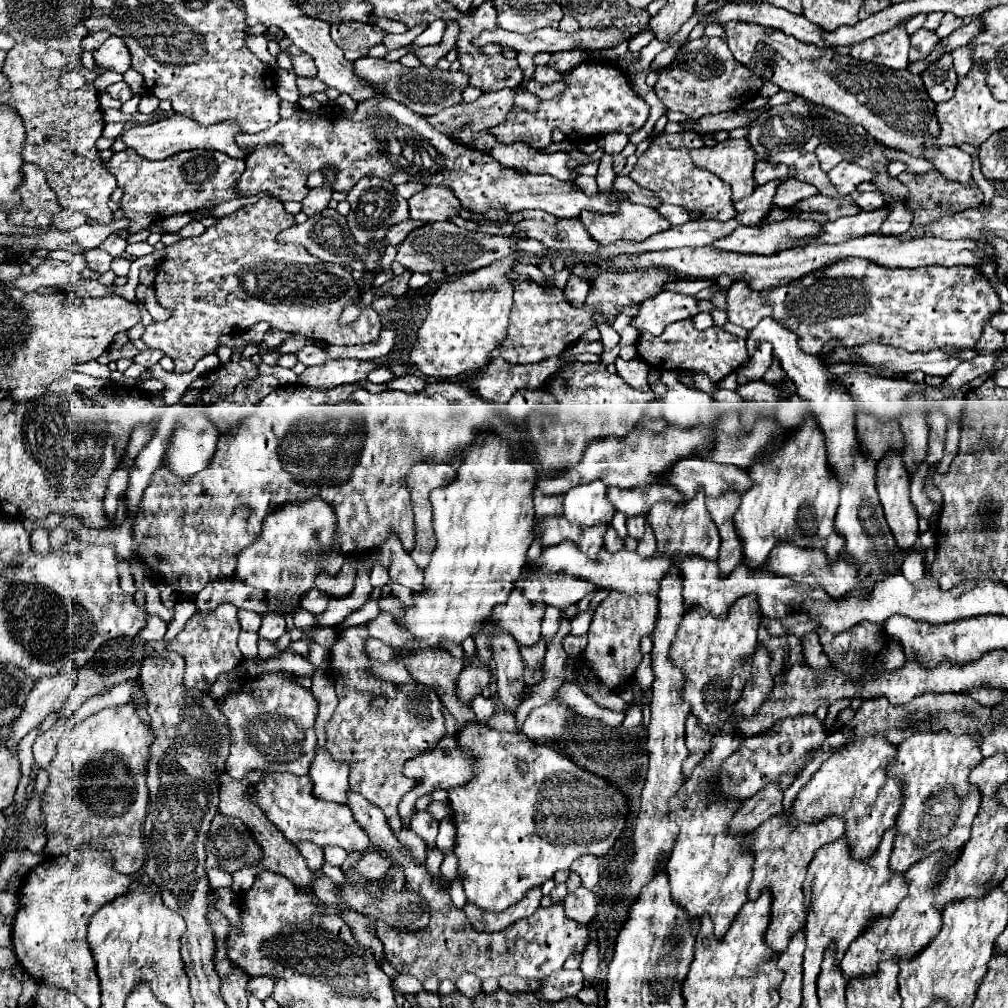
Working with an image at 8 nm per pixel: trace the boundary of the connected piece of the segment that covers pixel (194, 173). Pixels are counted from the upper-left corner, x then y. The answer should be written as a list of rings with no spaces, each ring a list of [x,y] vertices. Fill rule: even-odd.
[[[128,148],[112,156],[110,172],[116,176],[118,186],[124,188],[120,208],[124,210],[124,216],[132,220],[128,232],[140,232],[148,224],[158,222],[166,216],[200,210],[206,202],[216,206],[237,198],[232,184],[242,176],[244,160],[214,150],[188,150],[160,162],[148,162]]]

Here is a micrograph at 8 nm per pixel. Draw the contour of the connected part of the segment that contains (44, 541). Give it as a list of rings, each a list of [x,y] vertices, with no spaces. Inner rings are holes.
[[[36,528],[32,532],[32,550],[36,552],[46,552],[50,548],[50,540],[48,540],[50,532],[48,528]]]

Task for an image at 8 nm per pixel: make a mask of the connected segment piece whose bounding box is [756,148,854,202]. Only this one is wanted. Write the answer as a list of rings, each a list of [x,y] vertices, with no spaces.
[[[796,148],[796,150],[790,150],[790,152],[776,152],[774,156],[760,156],[760,154],[756,154],[756,160],[768,160],[772,164],[786,164],[788,168],[796,170],[796,178],[798,180],[814,184],[820,190],[820,194],[836,198],[836,200],[854,202],[850,194],[846,194],[846,196],[838,194],[838,190],[830,182],[828,174],[820,170],[816,156],[812,152],[806,152],[804,148]]]

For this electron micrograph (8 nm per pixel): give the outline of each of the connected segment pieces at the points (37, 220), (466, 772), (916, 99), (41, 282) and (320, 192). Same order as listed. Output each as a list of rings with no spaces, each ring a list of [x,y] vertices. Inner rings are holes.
[[[24,164],[22,166],[24,180],[22,186],[18,186],[20,206],[10,210],[10,220],[24,226],[50,226],[50,220],[56,212],[62,210],[62,206],[56,200],[56,194],[46,184],[46,174],[34,166]]]
[[[446,736],[442,738],[432,750],[426,750],[410,760],[404,762],[402,766],[402,774],[416,780],[416,786],[402,798],[402,806],[400,806],[400,818],[406,820],[414,814],[414,804],[420,796],[428,796],[432,790],[436,788],[452,788],[452,786],[460,786],[460,784],[466,784],[466,780],[470,780],[472,776],[472,768],[470,768],[470,758],[468,754],[460,752],[458,750],[458,744],[456,744],[456,738],[454,736]]]
[[[732,22],[726,28],[726,42],[740,64],[750,68],[756,76],[766,82],[774,82],[782,90],[804,96],[806,100],[830,108],[850,122],[860,124],[876,142],[906,150],[912,156],[928,158],[934,162],[936,170],[964,186],[972,180],[972,158],[960,148],[940,148],[936,152],[924,152],[920,144],[926,140],[926,132],[936,134],[938,124],[934,116],[936,104],[924,90],[920,76],[910,74],[908,70],[890,70],[880,68],[872,62],[858,62],[852,56],[840,56],[832,48],[816,48],[812,44],[800,42],[794,36],[776,32],[774,28],[764,28],[756,24]]]
[[[48,258],[42,266],[34,268],[34,274],[20,276],[16,280],[16,288],[24,290],[24,292],[32,292],[32,290],[38,290],[42,286],[64,288],[64,286],[68,286],[70,278],[72,278],[72,270],[66,262],[58,262],[58,260]]]
[[[328,186],[312,188],[312,192],[302,200],[302,212],[304,212],[308,218],[320,214],[320,212],[328,206],[330,196],[332,196],[332,188],[328,188]]]

